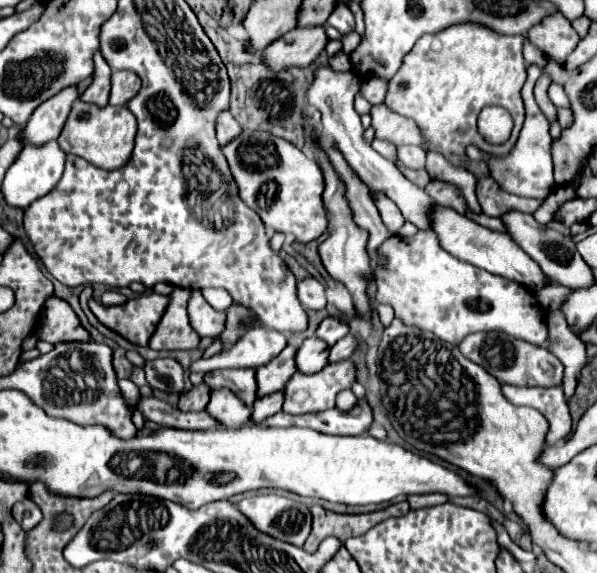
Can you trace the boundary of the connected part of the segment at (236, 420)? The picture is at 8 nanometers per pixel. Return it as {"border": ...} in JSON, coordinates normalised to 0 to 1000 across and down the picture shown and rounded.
{"border":[[[363,677],[353,684],[347,719],[384,747],[407,743],[420,726],[420,712],[404,705],[404,698],[384,684],[384,677]]]}

